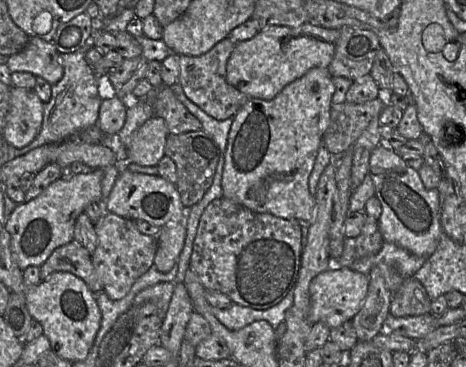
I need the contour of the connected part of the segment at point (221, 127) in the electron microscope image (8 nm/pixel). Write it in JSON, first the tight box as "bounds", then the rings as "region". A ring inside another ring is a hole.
{"bounds":[170,83,234,156],"region":[[[175,83],[170,87],[173,90],[176,98],[187,108],[187,110],[192,115],[194,115],[200,121],[202,126],[201,130],[212,135],[218,145],[219,151],[221,151],[221,153],[223,153],[223,155],[225,156],[228,133],[234,116],[231,116],[225,120],[216,120],[205,113],[191,100],[189,100],[179,83]]]}

